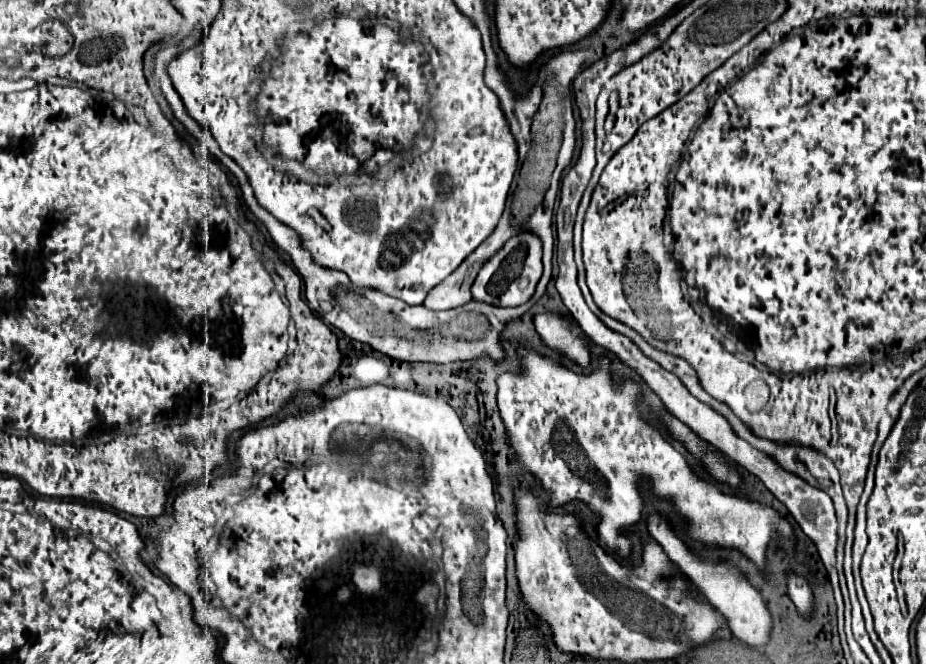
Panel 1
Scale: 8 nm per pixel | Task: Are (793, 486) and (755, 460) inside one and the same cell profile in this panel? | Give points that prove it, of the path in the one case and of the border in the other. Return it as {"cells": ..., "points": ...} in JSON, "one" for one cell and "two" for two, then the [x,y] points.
{"cells":"one","points":[[790,482]]}

